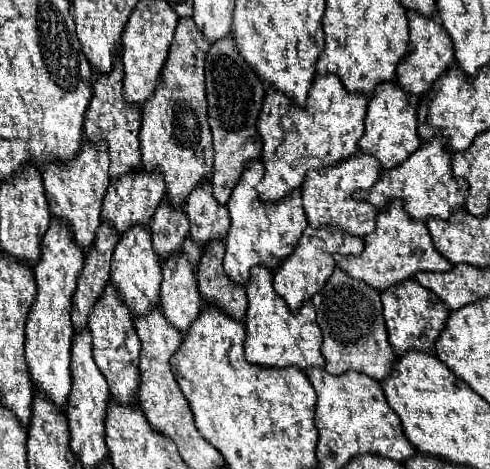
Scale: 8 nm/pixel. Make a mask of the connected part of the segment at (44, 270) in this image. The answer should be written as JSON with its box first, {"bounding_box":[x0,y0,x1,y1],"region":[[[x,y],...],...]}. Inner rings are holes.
{"bounding_box":[25,219,85,409],"region":[[[51,219],[51,227],[47,229],[41,245],[41,261],[35,267],[37,299],[27,315],[25,359],[35,389],[45,393],[47,399],[59,409],[65,407],[71,391],[69,363],[71,363],[71,341],[75,335],[71,325],[71,309],[73,309],[77,279],[79,273],[83,271],[83,263],[85,263],[85,255],[73,243],[73,235],[69,235],[69,227],[65,227],[65,223],[57,223],[57,219]]]}

